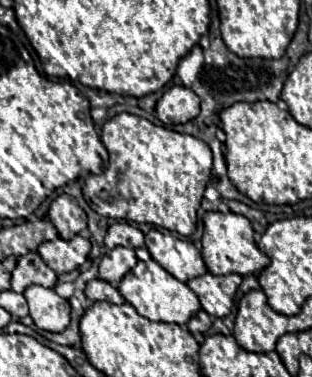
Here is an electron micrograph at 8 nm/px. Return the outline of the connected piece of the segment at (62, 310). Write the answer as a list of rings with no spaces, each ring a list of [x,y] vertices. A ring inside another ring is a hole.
[[[31,285],[25,289],[23,295],[29,303],[29,315],[39,329],[53,333],[67,329],[71,321],[71,305],[67,299],[59,297],[55,289]]]

